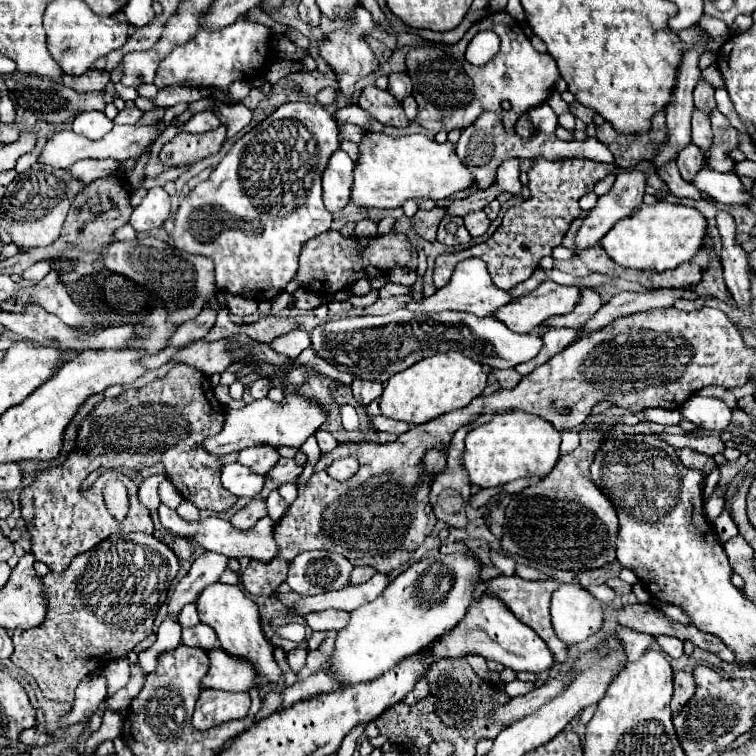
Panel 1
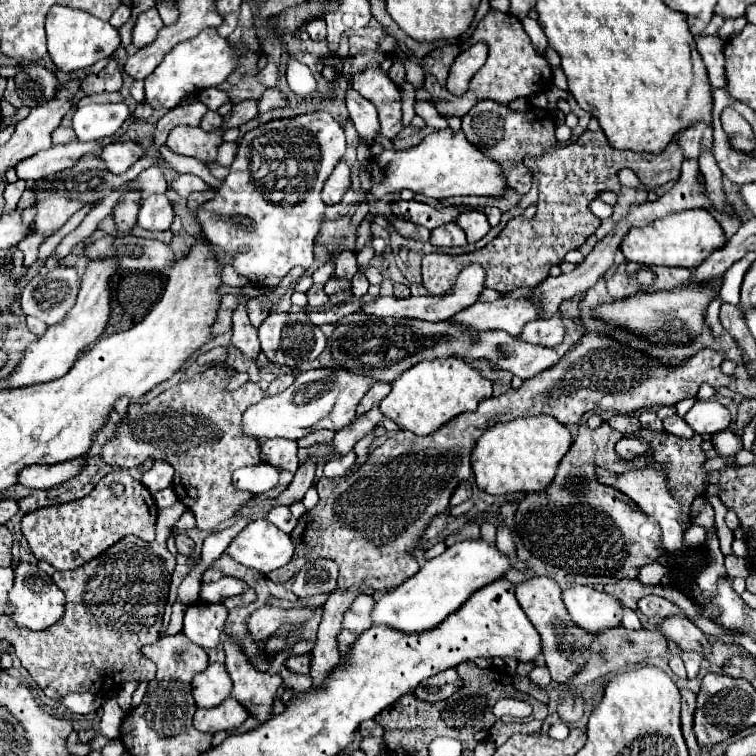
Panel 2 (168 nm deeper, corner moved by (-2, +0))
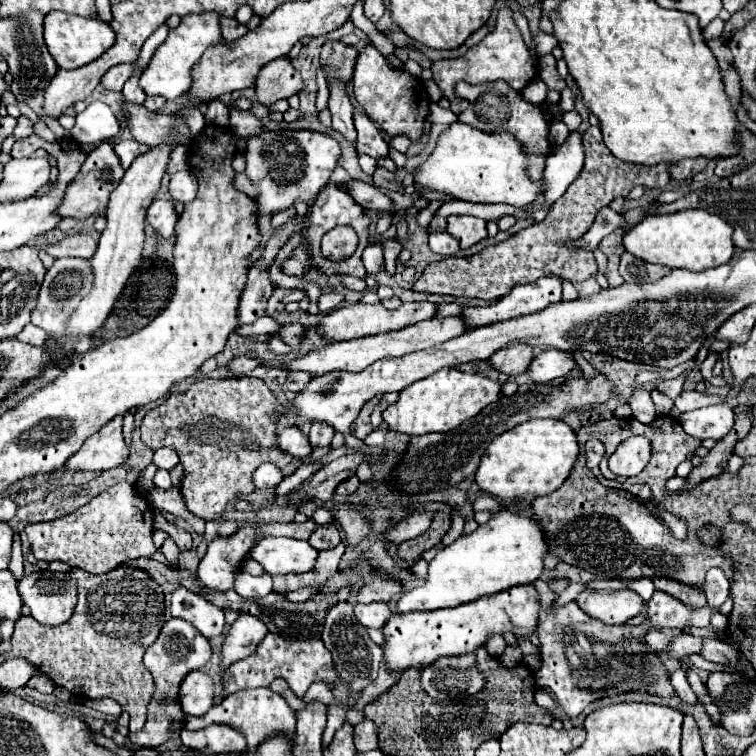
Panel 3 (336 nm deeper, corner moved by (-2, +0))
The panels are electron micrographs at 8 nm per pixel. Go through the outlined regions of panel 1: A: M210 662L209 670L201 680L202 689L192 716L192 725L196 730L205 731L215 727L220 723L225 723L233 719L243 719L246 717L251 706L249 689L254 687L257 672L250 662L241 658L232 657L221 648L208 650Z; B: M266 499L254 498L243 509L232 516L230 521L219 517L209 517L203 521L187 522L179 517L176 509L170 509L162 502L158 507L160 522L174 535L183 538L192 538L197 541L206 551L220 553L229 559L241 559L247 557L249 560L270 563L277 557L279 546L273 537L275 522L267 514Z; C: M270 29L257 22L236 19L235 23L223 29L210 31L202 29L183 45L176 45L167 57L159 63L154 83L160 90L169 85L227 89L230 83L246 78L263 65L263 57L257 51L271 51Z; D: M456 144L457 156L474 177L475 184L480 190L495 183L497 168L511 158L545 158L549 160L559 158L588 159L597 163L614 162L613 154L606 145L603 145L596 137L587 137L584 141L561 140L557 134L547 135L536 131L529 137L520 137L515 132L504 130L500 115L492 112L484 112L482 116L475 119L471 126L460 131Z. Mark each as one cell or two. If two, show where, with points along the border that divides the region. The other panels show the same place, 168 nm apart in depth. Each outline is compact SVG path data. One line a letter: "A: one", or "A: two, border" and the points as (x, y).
A: two, border (202, 690), (204, 688), (217, 688), (232, 692), (247, 692)
B: two, border (267, 516), (259, 518), (251, 526), (244, 529), (238, 528), (230, 521)
C: one
D: one

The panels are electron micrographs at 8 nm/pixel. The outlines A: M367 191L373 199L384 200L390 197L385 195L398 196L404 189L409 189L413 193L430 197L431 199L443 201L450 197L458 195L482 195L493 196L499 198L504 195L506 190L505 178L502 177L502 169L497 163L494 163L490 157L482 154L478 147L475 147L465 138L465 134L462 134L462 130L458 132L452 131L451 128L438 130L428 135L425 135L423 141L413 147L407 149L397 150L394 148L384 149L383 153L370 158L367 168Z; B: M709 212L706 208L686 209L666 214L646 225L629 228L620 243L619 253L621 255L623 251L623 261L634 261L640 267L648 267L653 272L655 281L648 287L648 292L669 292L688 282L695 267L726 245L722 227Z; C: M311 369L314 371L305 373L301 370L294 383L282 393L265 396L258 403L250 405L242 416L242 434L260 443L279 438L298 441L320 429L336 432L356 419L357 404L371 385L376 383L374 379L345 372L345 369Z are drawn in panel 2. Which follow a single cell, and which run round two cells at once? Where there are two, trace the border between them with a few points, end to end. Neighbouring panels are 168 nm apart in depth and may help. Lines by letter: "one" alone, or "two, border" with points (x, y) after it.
A: one
B: two, border (648, 267), (652, 265), (678, 266), (688, 267), (692, 270)
C: one

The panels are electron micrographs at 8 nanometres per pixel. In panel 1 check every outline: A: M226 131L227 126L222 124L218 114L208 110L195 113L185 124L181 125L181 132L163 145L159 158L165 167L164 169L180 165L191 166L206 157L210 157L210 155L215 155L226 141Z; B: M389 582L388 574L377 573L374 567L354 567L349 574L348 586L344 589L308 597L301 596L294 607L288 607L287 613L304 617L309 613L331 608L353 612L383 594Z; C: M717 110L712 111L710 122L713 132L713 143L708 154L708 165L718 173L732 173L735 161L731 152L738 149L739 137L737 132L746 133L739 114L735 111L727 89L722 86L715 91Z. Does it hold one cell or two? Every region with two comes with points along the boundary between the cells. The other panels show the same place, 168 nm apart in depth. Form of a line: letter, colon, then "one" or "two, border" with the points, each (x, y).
A: two, border (221, 124), (214, 129), (200, 133), (181, 131)
B: two, border (376, 573), (361, 584), (348, 586)
C: two, border (717, 110), (727, 120), (737, 131)

